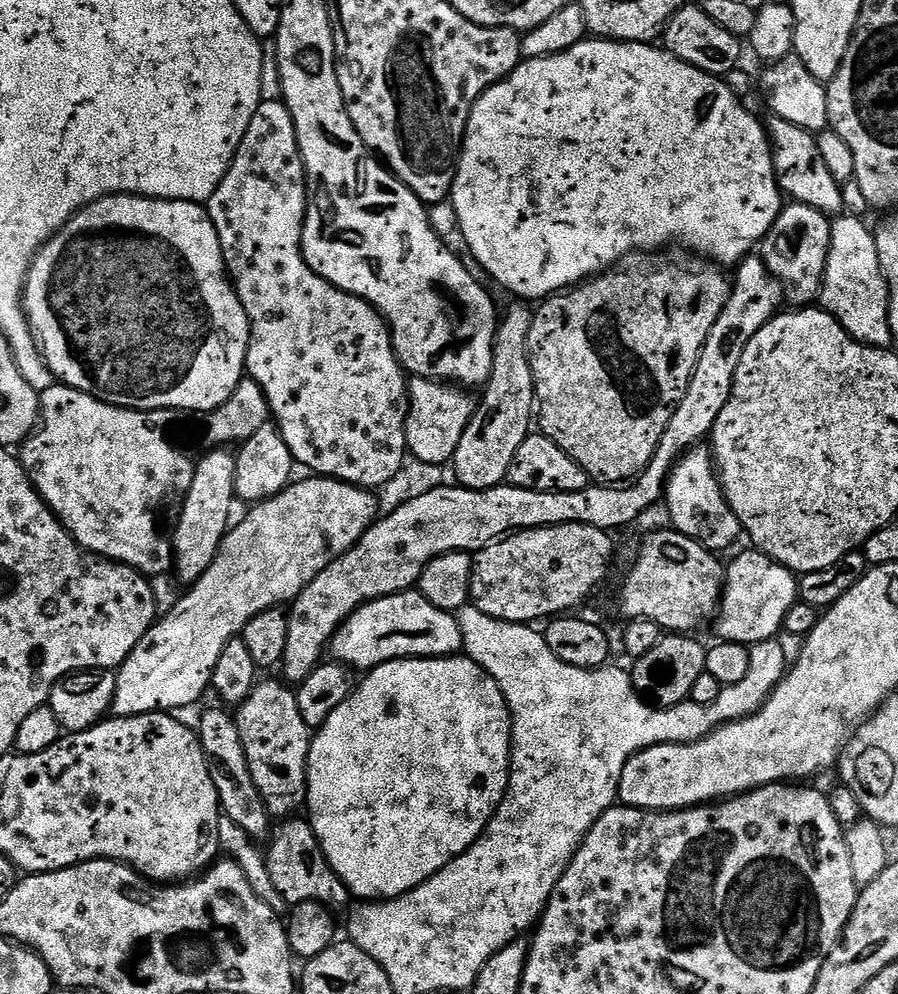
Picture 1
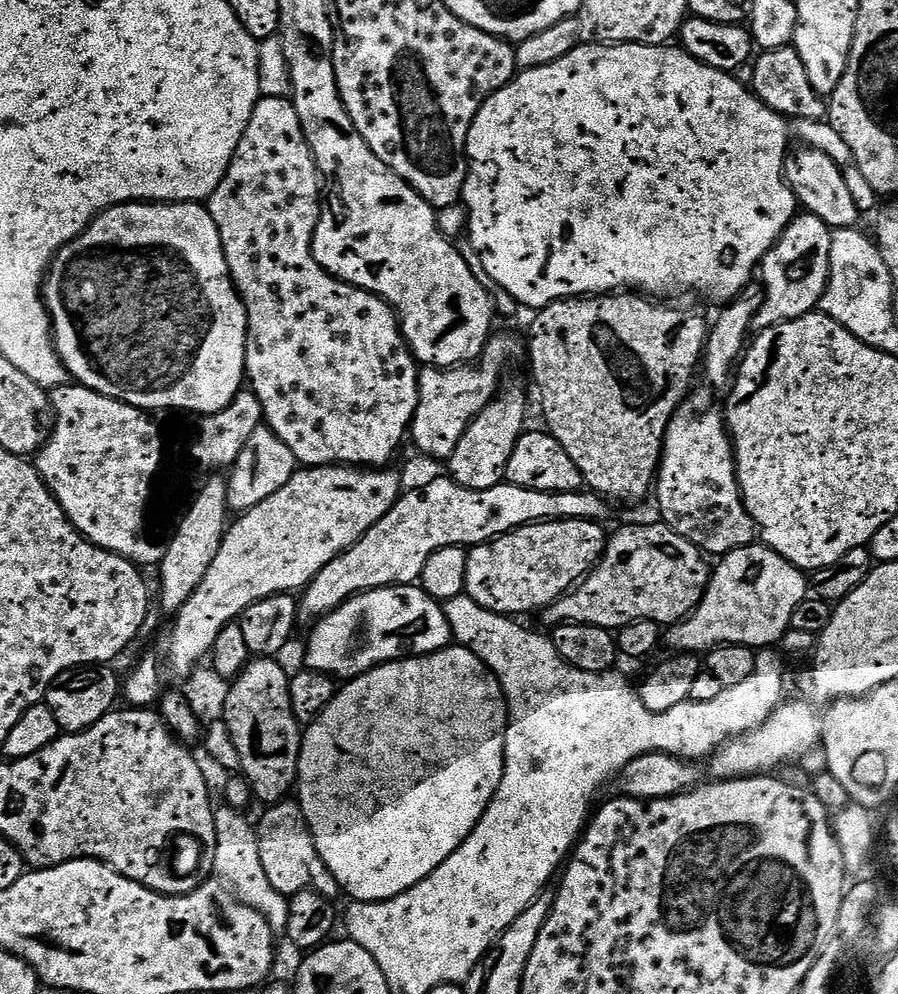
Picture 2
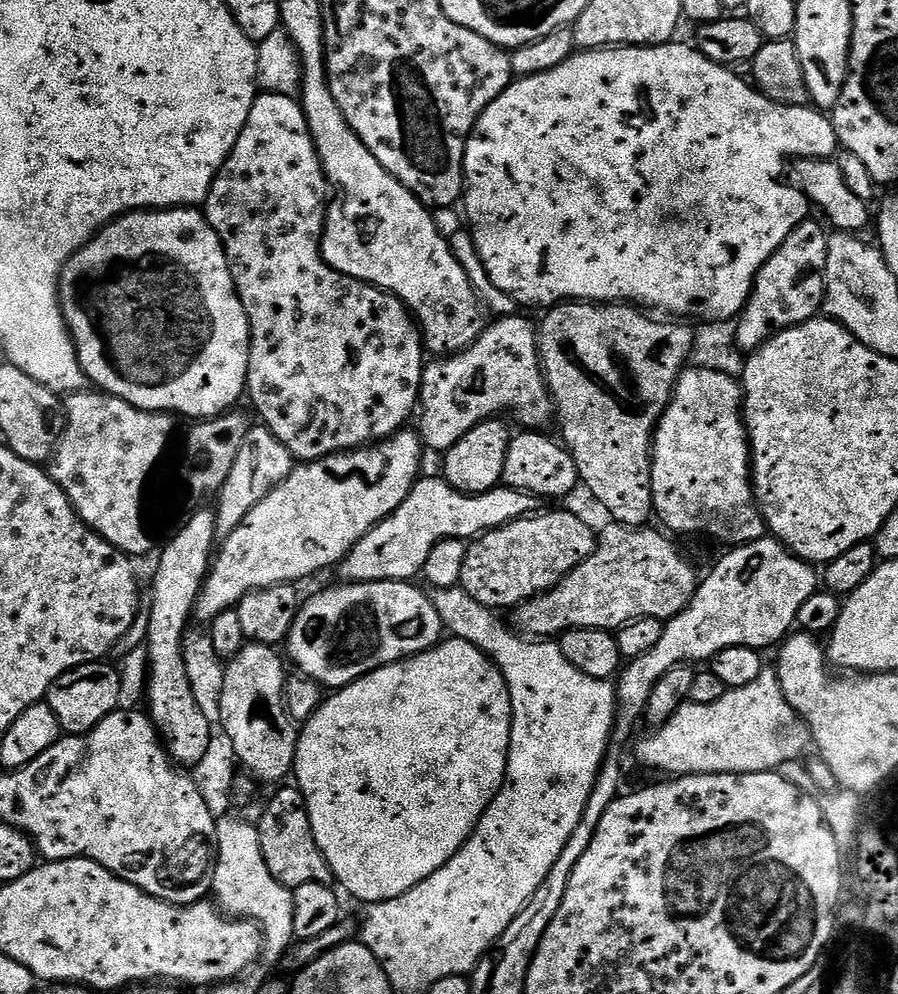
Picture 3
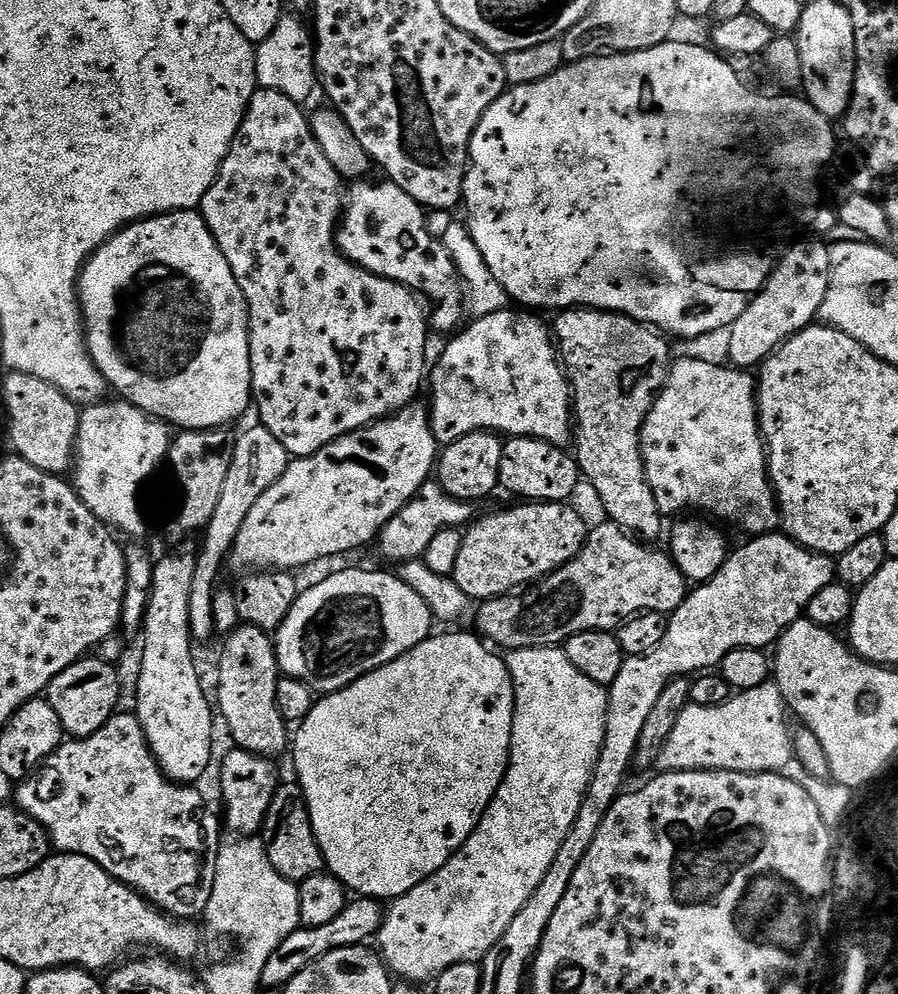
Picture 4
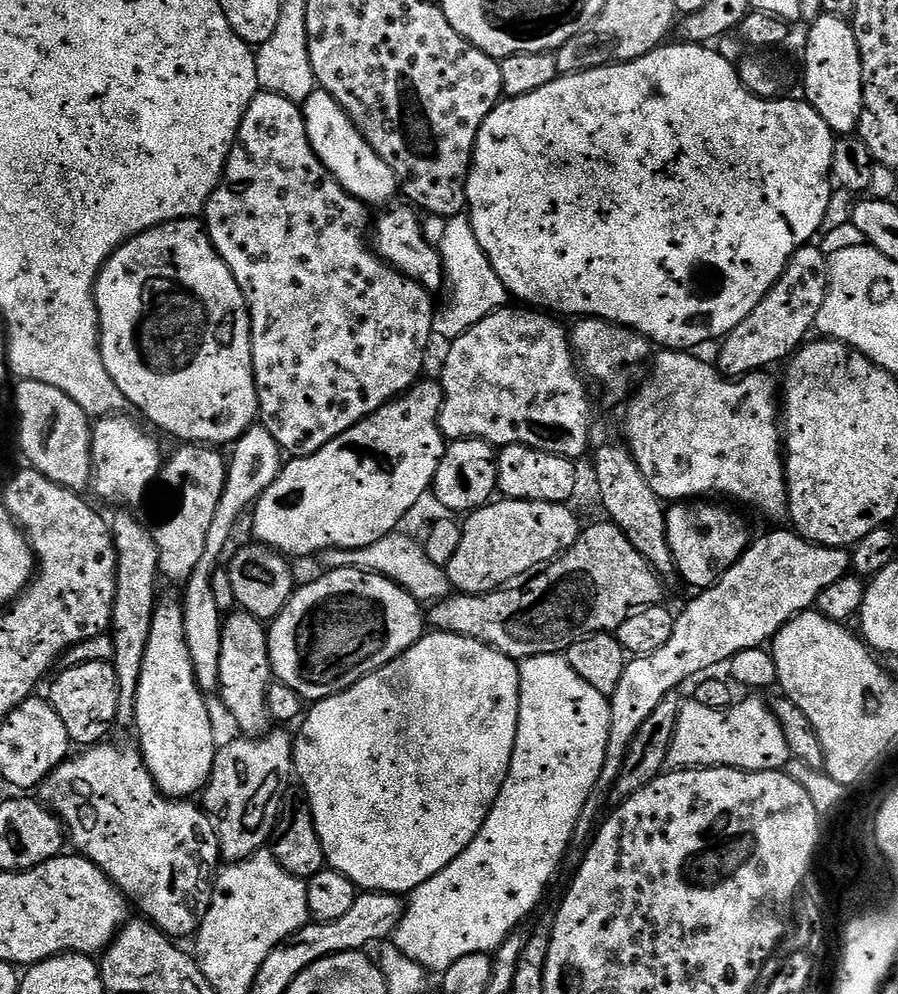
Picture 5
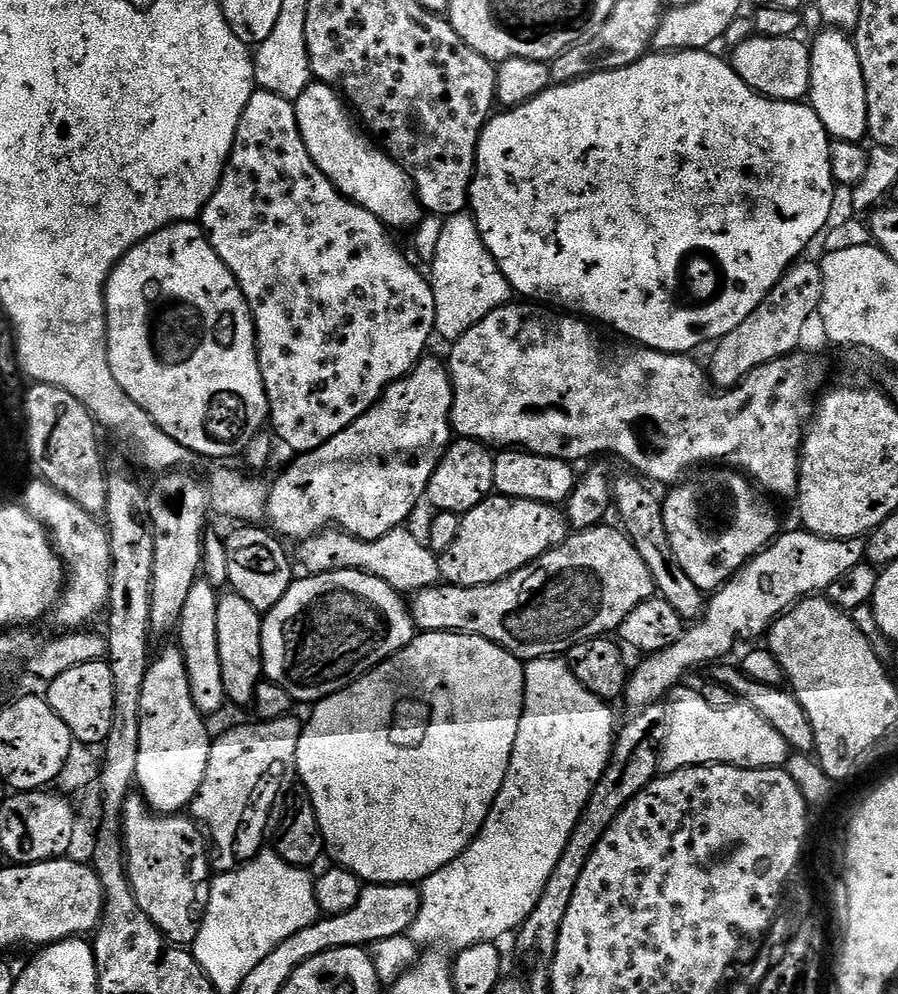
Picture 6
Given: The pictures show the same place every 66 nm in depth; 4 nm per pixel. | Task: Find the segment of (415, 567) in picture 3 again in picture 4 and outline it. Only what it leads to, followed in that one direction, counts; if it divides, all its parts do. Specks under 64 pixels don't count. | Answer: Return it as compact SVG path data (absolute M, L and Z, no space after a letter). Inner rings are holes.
M426 483L420 487L416 496L404 509L398 514L394 514L394 518L390 518L390 522L380 532L378 545L380 544L380 548L388 560L407 562L421 559L426 546L430 546L434 534L438 534L438 530L443 528L463 529L473 519L472 508L473 505L469 501L459 500L446 494L439 483Z

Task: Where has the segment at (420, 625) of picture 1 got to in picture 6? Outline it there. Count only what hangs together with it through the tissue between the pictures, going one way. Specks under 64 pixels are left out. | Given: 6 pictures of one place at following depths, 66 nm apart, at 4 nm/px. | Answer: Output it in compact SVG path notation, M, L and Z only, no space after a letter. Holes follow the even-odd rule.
M358 570L317 572L301 577L301 580L300 577L293 579L286 594L282 594L282 602L263 617L262 626L264 676L282 686L293 701L325 700L330 694L340 692L365 676L371 668L377 668L395 652L401 652L417 635L418 629L412 623L412 613L405 597L382 578Z

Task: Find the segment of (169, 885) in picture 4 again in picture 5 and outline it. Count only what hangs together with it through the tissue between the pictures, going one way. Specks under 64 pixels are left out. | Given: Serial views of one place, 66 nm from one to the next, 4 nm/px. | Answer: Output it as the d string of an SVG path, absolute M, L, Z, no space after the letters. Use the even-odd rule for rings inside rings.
M101 742L85 747L83 751L81 751L84 752L81 756L73 755L71 758L65 760L64 763L58 765L40 784L38 800L40 804L47 809L51 809L52 812L60 818L67 835L70 837L71 846L73 844L73 846L76 847L73 849L75 849L77 853L86 854L88 859L93 860L93 862L108 875L108 879L124 893L125 897L127 897L135 907L137 904L137 906L145 912L141 913L143 913L151 923L155 924L165 936L169 938L180 938L176 936L195 937L196 933L200 930L200 923L206 918L206 910L210 910L212 886L216 879L217 871L222 864L220 839L216 833L213 817L209 816L199 803L193 802L191 799L165 796L164 793L160 791L160 787L154 782L150 770L144 764L144 758L140 754L140 749L135 743L108 743L109 742Z

